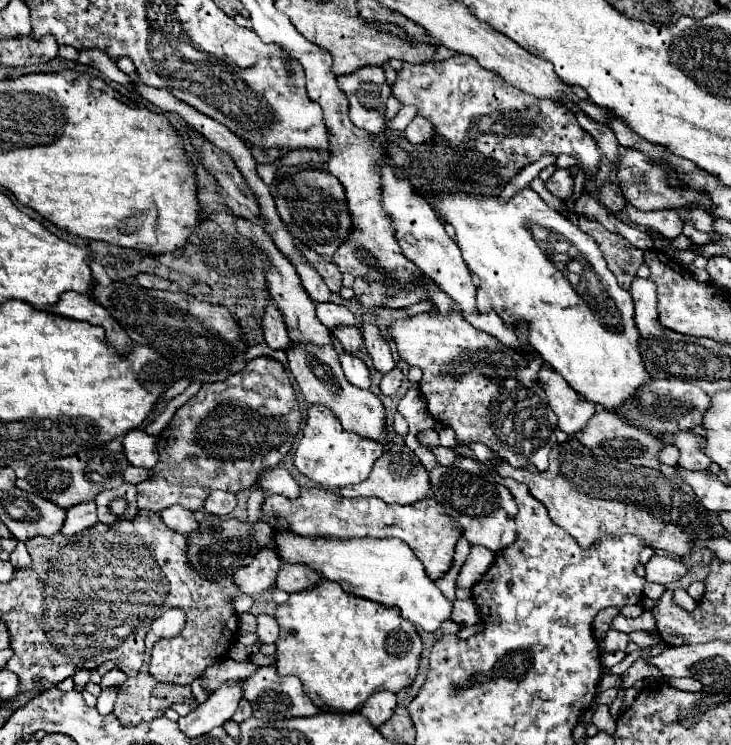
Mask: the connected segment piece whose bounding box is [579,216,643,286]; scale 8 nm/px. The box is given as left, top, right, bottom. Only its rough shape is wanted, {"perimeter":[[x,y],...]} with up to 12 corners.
{"perimeter":[[579,216],[595,238],[609,270],[629,286],[643,252],[603,224]]}

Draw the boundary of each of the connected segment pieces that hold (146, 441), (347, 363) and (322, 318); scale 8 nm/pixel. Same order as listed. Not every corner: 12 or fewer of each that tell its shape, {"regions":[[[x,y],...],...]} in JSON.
{"regions":[[[131,430],[123,438],[129,464],[157,464],[155,436]],[[341,346],[339,360],[343,372],[351,384],[369,390],[369,370],[363,360],[343,352]],[[315,304],[315,314],[329,330],[355,324],[345,306]]]}

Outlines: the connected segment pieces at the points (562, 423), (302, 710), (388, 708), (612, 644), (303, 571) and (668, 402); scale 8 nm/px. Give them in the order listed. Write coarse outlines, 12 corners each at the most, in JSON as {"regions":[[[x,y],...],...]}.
{"regions":[[[549,364],[537,382],[545,390],[559,430],[573,436],[595,414],[595,406]],[[259,666],[241,682],[259,720],[321,712],[295,676]],[[381,690],[369,696],[361,714],[375,728],[391,718],[395,694]],[[611,628],[603,642],[609,652],[623,650],[629,644],[627,634]],[[283,564],[277,588],[289,594],[321,584],[303,564]],[[653,380],[621,416],[651,434],[703,424],[711,398],[691,382]]]}

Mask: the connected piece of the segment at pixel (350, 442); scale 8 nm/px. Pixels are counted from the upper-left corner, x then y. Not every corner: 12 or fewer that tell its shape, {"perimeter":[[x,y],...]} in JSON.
{"perimeter":[[309,408],[295,466],[321,486],[365,480],[379,442]]}

